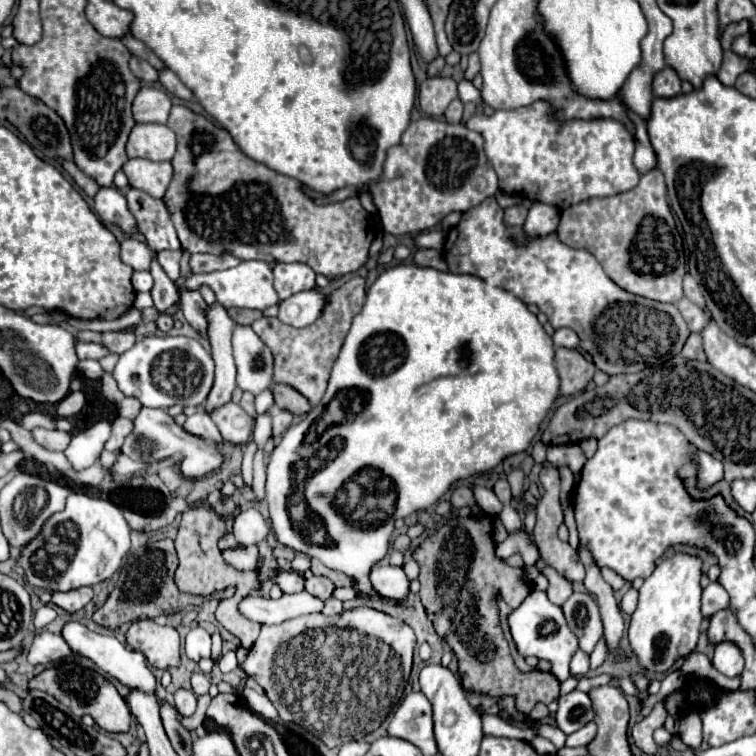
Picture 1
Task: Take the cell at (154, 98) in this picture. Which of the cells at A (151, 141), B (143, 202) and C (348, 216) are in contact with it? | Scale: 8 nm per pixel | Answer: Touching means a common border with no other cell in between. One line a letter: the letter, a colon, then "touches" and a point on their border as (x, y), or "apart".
A: touches (151, 122)
B: apart
C: touches (169, 113)

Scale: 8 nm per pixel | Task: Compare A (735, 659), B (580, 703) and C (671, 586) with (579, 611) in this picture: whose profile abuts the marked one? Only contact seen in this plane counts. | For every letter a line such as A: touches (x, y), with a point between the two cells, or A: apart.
A: apart
B: apart
C: apart

